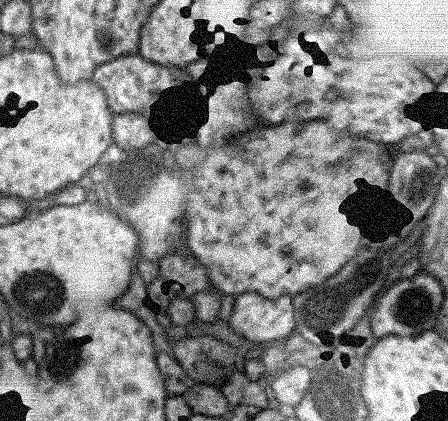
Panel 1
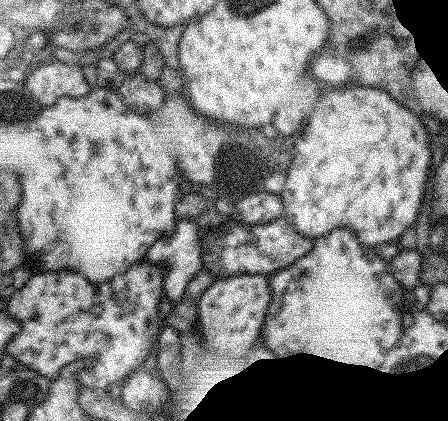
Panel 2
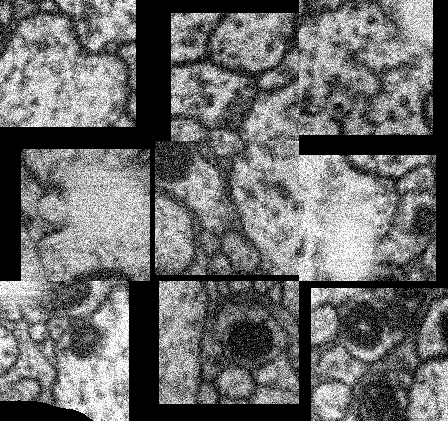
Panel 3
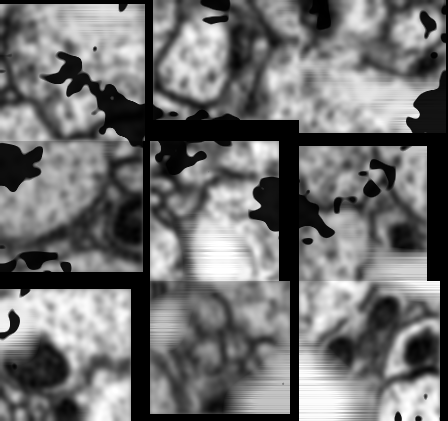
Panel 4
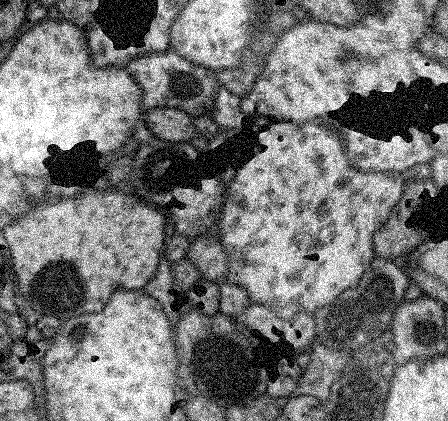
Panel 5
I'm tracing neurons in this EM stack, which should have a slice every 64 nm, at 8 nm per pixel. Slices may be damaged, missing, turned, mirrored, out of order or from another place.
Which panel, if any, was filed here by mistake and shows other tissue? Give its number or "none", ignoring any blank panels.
none

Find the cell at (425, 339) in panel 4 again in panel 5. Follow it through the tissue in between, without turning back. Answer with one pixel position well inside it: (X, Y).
(419, 331)

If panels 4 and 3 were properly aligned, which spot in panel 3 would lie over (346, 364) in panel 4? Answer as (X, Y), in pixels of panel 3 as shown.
(374, 331)

